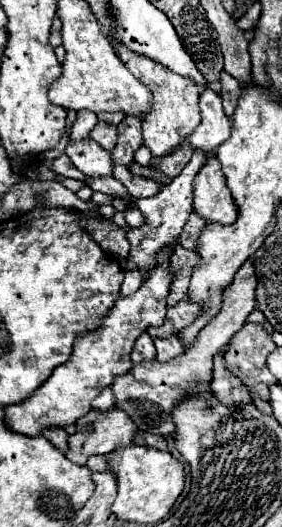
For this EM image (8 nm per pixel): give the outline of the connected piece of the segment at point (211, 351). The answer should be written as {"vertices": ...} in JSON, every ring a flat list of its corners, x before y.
{"vertices":[[245,261,239,273,235,275,235,281,231,283,231,289,227,289,227,295,223,299,223,309,213,317,207,327,201,329,199,337,195,339,195,345,181,353,179,357,159,363,159,361,147,361,143,365,135,365,131,373,125,373,123,377,115,377,111,389,115,395,115,407,123,409,131,421,135,421,137,429,167,437,175,433,175,425,171,421,171,409,185,399,187,393,191,393,197,385,207,389,211,381,213,371,213,355,223,349,231,337,243,327,247,315,255,309,255,289,257,289,257,273,253,267,253,261]]}

